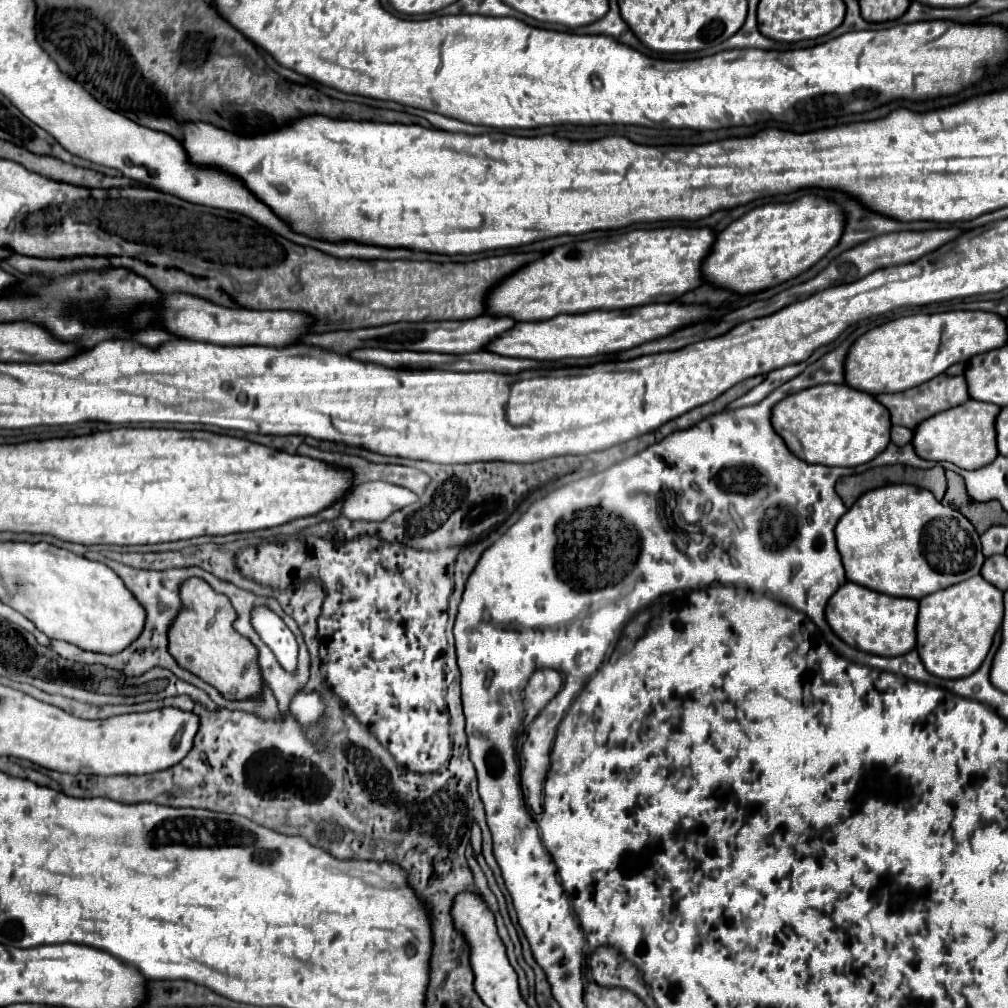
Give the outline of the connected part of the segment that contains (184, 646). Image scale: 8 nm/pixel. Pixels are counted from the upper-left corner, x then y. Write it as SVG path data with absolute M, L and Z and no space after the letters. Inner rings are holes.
M188 578L188 582L180 586L180 600L184 610L180 610L176 622L168 628L168 650L176 662L204 682L216 686L224 698L240 700L260 694L262 676L256 662L258 652L248 638L232 628L236 612L230 600L214 592L202 578Z

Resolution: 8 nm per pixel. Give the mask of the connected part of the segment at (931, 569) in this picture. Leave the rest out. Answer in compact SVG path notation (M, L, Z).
M888 484L862 494L836 526L846 578L888 596L920 600L980 574L984 554L972 522L938 502L930 490Z

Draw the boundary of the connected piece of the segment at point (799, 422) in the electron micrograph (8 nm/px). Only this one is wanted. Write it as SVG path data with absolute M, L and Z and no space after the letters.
M820 384L790 394L778 402L772 410L772 426L784 438L786 446L804 462L824 466L860 466L886 450L890 444L892 422L888 418L888 410L884 410L884 406L880 406L872 394L850 388L848 384Z

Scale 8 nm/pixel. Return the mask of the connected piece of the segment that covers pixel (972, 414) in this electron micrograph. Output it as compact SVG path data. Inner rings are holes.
M968 400L962 406L956 406L952 410L940 412L940 414L924 420L914 430L914 438L912 438L916 454L920 458L934 460L934 462L946 460L964 470L978 470L980 466L986 466L988 462L996 460L996 456L998 456L996 426L994 426L998 412L1000 412L1000 408L996 404Z

